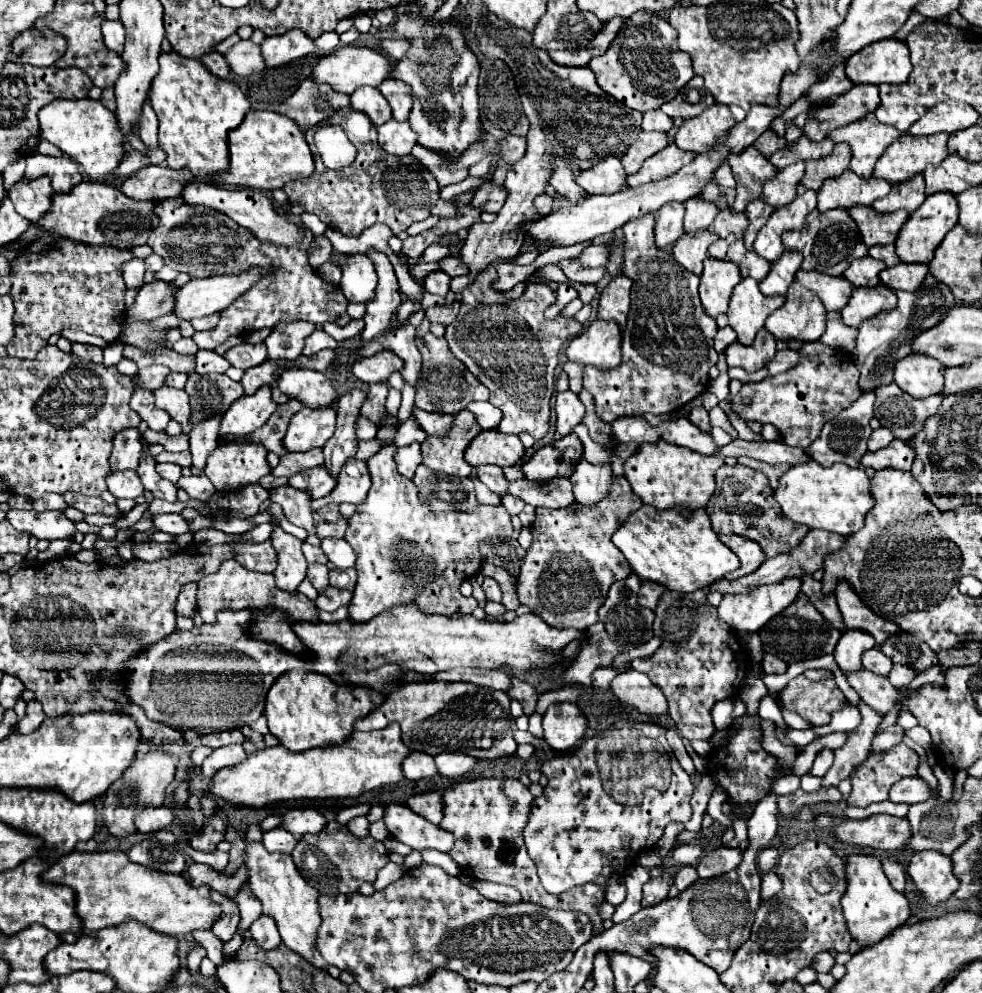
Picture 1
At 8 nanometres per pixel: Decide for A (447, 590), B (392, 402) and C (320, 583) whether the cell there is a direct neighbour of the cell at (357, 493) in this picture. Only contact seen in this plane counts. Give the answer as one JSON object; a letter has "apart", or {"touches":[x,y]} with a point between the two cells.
{"A":{"touches":[370,482]},"B":"apart","C":"apart"}

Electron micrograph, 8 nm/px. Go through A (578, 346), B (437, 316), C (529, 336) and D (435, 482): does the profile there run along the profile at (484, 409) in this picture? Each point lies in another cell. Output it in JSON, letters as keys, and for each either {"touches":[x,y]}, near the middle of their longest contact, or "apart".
{"A":"apart","B":"apart","C":{"touches":[501,412]},"D":"apart"}

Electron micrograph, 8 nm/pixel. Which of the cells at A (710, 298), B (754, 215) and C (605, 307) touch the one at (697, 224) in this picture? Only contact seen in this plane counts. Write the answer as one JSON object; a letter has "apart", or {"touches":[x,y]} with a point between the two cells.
{"A":"apart","B":"apart","C":"apart"}

